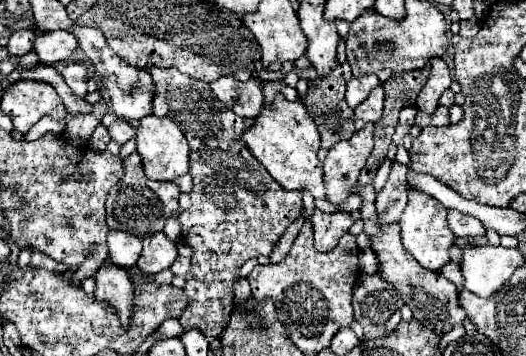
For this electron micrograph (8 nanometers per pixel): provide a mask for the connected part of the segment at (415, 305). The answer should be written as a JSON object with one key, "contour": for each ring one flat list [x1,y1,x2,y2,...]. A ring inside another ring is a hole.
{"contour":[[354,185,352,193,362,197,360,215,362,215,362,221,364,221,364,233,370,237,370,247,378,255,378,275,382,275,382,279,386,279,388,283,394,283,394,287,400,291,404,303,412,309,414,317,422,325,432,327,434,331,448,331,450,327,462,323,466,319,466,313,458,303,458,289,454,287,454,283,450,283,442,275,436,275,436,273,420,267,420,263,402,247,398,223,392,223,390,227,378,225,376,207,374,207,374,197,376,197,374,187]]}

